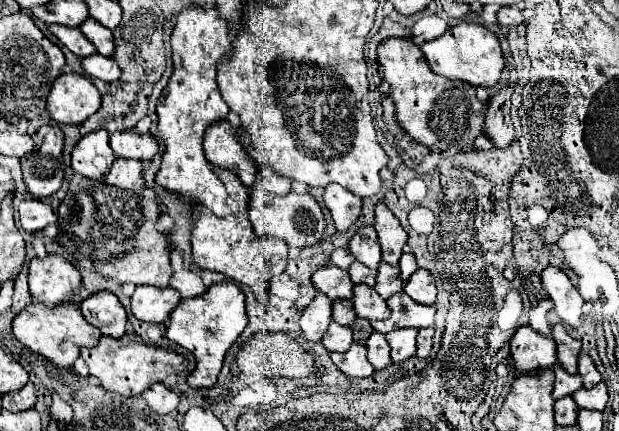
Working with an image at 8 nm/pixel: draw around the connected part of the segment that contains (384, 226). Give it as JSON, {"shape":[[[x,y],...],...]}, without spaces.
{"shape":[[[380,202],[376,206],[376,224],[374,224],[374,228],[376,228],[378,240],[382,244],[382,260],[388,262],[390,266],[398,266],[398,260],[402,256],[402,248],[408,240],[408,234],[384,202]]]}

